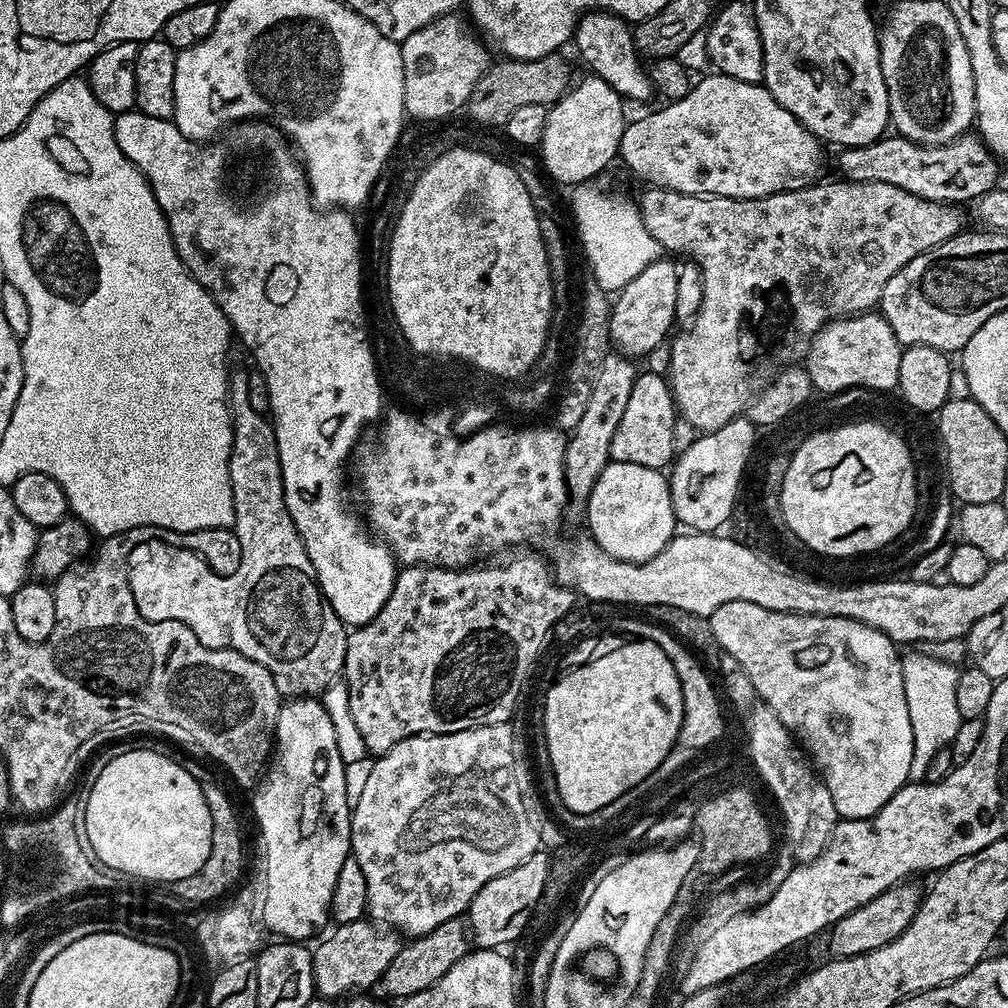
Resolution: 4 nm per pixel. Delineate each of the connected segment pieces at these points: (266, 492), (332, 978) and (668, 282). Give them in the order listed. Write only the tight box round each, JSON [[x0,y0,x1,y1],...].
[[128,371,349,698],[312,918,401,998],[610,258,677,358]]

